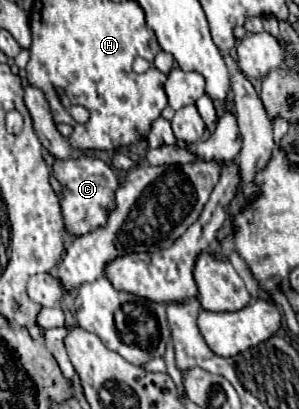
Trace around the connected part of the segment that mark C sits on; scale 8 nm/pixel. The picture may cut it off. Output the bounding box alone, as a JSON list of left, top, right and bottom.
[54,157,118,235]

